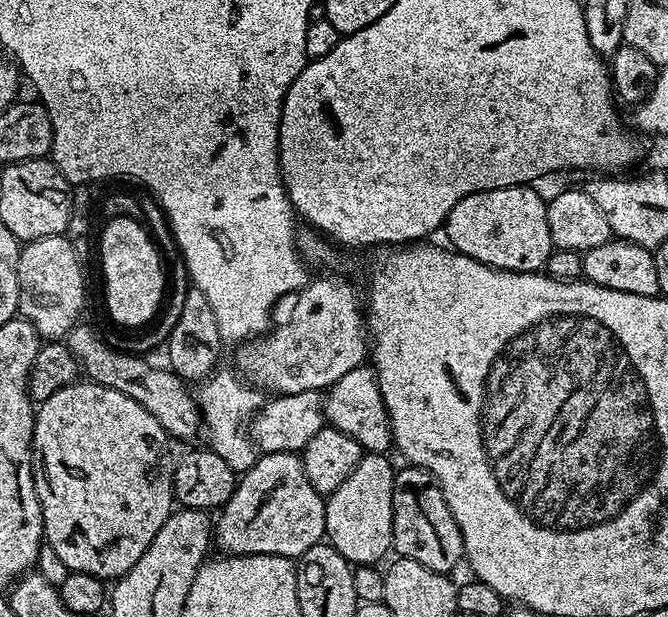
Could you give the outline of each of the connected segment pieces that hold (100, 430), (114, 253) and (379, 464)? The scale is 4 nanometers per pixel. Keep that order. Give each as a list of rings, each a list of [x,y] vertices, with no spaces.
[[[91,382],[67,384],[50,398],[39,401],[32,439],[32,473],[42,506],[44,539],[69,572],[94,574],[108,582],[124,576],[146,554],[146,546],[154,542],[154,534],[162,530],[162,522],[174,511],[174,456],[168,453],[168,443],[168,432],[146,406],[138,406],[134,398],[118,394],[110,386]]]
[[[119,216],[113,220],[108,220],[105,223],[105,228],[100,232],[100,268],[104,271],[104,304],[108,307],[108,316],[116,324],[121,324],[122,327],[128,328],[124,330],[135,330],[149,324],[160,310],[160,305],[164,302],[166,295],[166,264],[165,261],[160,261],[160,252],[156,249],[156,244],[152,241],[152,236],[143,228],[143,223],[140,220],[135,220],[129,216]]]
[[[369,452],[361,455],[358,466],[350,478],[338,486],[324,501],[327,543],[333,544],[353,566],[376,566],[387,552],[393,551],[392,527],[394,526],[394,478],[397,469],[392,468],[387,455]]]

